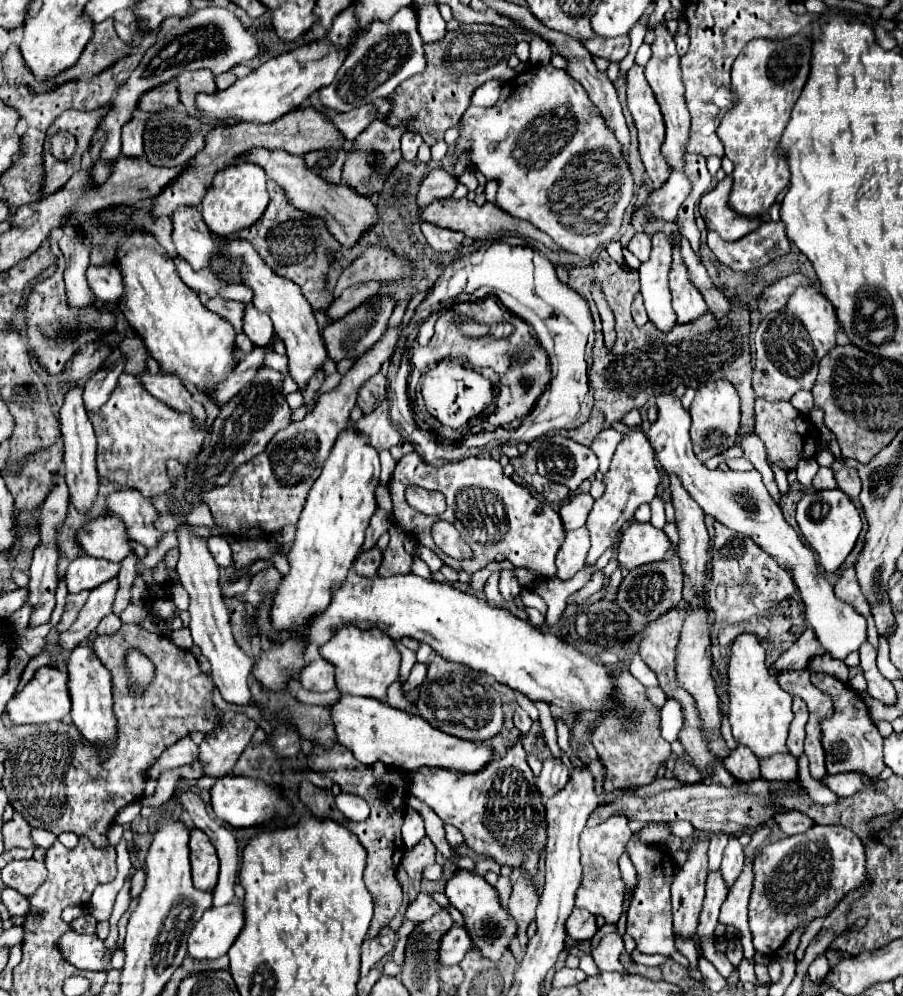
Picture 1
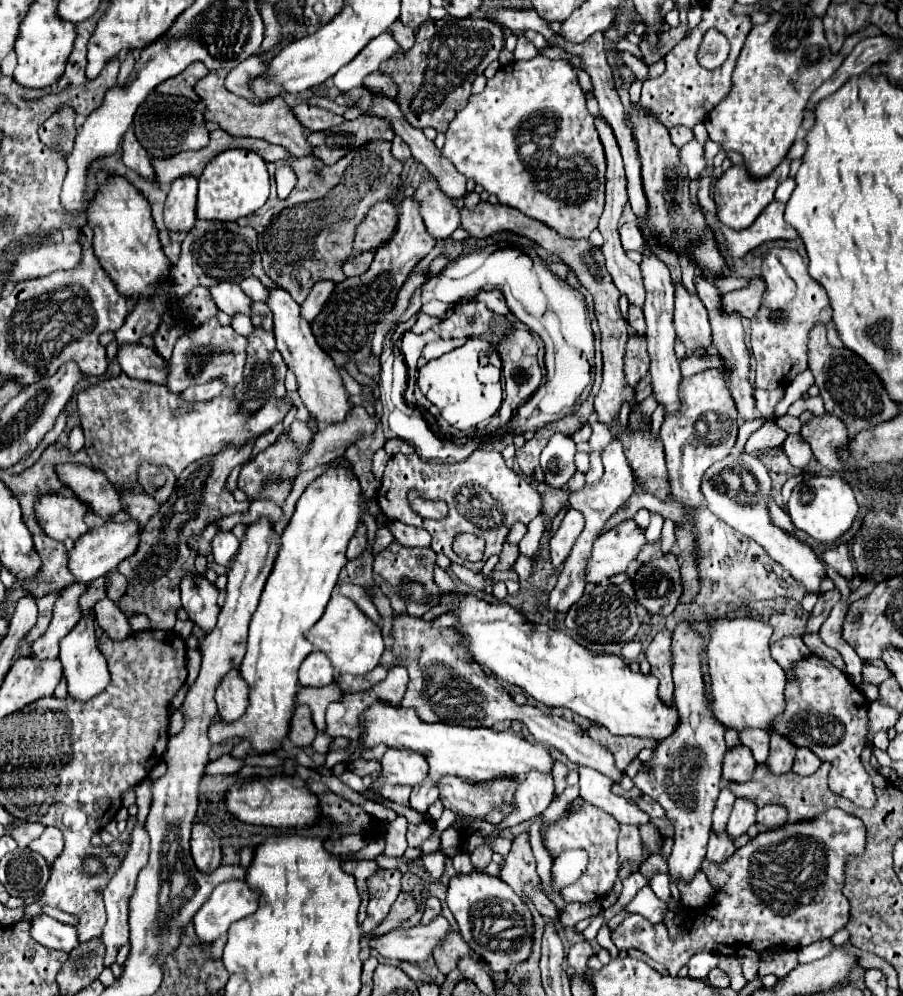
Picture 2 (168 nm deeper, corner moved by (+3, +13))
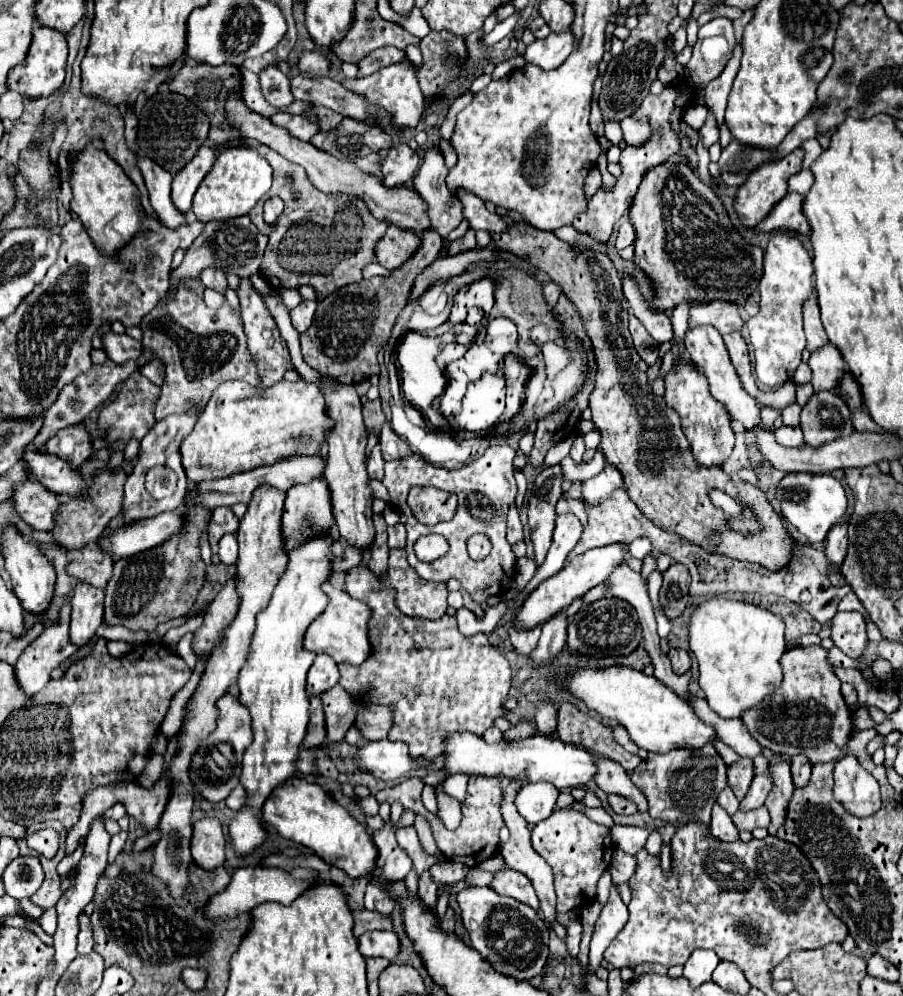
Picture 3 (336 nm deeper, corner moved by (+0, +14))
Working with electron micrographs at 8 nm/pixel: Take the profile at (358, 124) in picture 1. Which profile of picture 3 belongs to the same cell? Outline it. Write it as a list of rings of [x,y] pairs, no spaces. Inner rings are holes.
[[[275,113],[269,117],[275,125],[285,127],[291,137],[297,137],[299,141],[309,141],[317,131],[319,131],[319,123],[311,123],[307,117],[301,115],[287,115],[287,113]]]

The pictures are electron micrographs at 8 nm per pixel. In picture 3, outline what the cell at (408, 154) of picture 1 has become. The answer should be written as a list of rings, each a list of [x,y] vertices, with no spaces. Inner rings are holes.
[[[397,143],[389,149],[387,157],[381,161],[383,185],[385,187],[405,185],[409,179],[415,177],[417,169],[419,169],[419,155],[407,143]]]

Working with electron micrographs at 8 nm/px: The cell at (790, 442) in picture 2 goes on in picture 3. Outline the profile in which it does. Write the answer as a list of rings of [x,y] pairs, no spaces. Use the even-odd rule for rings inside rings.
[[[783,425],[775,431],[777,435],[777,443],[785,445],[785,447],[797,447],[797,445],[803,445],[803,431],[801,427],[789,427],[789,425]]]

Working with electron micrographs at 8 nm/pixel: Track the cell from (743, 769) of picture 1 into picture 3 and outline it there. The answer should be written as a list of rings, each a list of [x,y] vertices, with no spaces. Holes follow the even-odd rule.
[[[739,759],[737,763],[733,763],[727,769],[727,777],[729,777],[729,787],[733,789],[735,797],[741,801],[747,795],[747,789],[753,781],[753,761],[751,759]]]

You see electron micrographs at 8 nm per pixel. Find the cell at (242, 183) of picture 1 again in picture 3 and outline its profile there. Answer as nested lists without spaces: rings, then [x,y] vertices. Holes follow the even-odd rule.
[[[229,147],[223,149],[213,165],[213,169],[207,173],[207,177],[201,181],[195,197],[193,197],[193,207],[191,211],[201,223],[207,221],[223,221],[223,219],[233,219],[247,215],[255,203],[271,189],[271,165],[267,159],[263,159],[257,151],[247,149],[247,147]]]

